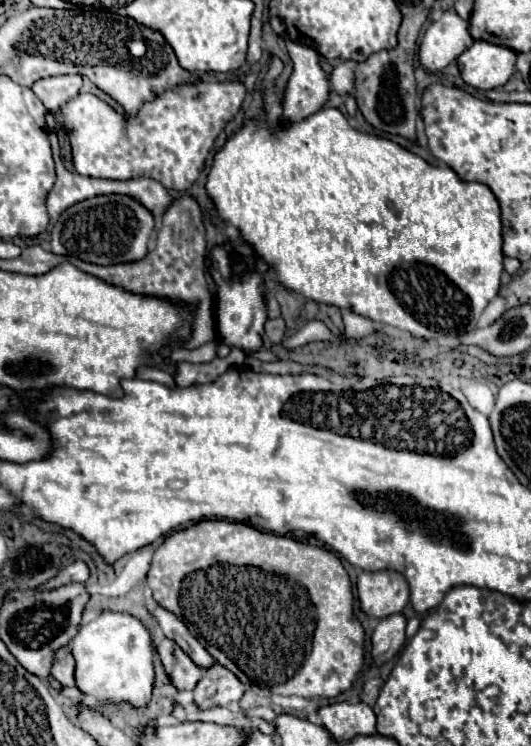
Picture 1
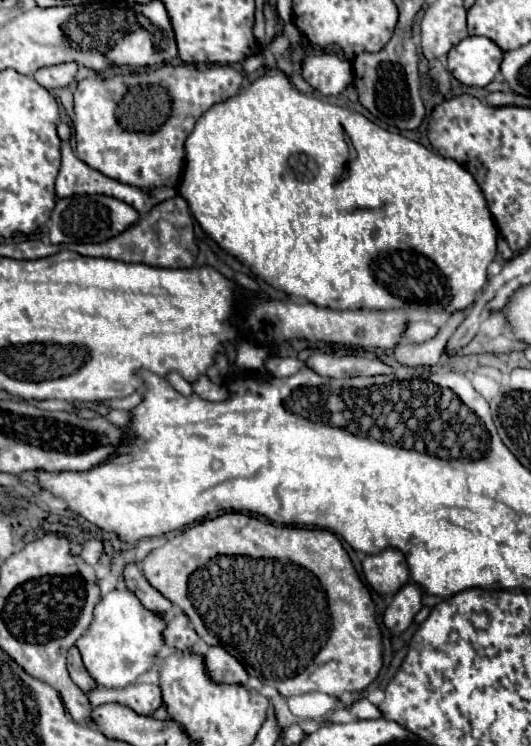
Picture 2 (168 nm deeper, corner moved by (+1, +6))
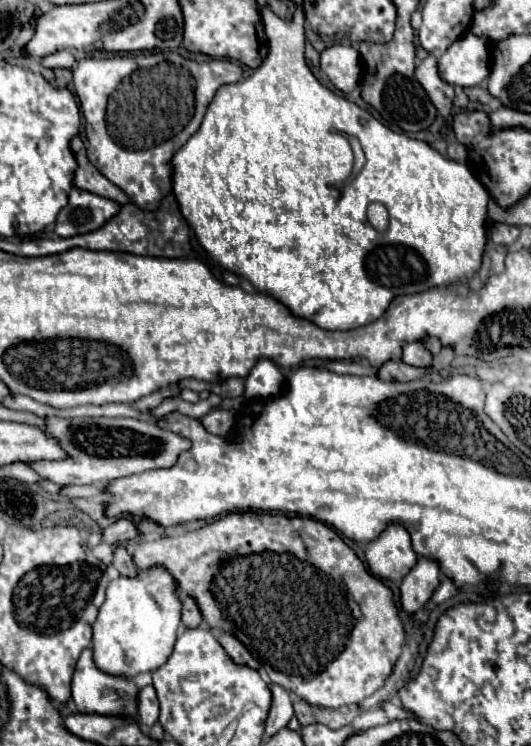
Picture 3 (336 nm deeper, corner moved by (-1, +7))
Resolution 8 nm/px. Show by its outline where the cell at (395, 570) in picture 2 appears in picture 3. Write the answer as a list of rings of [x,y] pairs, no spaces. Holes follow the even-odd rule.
[[[390,525],[378,539],[368,543],[368,549],[366,549],[364,557],[366,557],[366,563],[368,563],[370,573],[374,577],[380,577],[380,579],[392,581],[392,583],[400,583],[410,573],[410,569],[416,565],[416,561],[418,561],[414,549],[410,545],[410,535],[400,525]]]

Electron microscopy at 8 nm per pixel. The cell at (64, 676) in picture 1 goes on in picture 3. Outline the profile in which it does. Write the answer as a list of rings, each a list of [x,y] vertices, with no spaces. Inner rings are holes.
[[[84,649],[76,663],[74,679],[72,679],[72,699],[80,713],[100,713],[100,715],[122,715],[122,717],[136,717],[136,695],[138,687],[132,681],[122,677],[112,677],[102,671],[92,661],[92,651]]]

